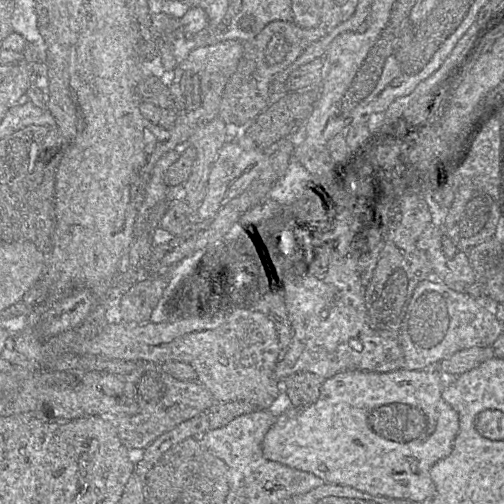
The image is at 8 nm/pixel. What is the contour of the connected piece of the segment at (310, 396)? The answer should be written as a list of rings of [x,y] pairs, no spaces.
[[[302,371],[288,376],[280,383],[288,394],[293,407],[304,408],[318,400],[324,380],[326,379],[314,373]]]

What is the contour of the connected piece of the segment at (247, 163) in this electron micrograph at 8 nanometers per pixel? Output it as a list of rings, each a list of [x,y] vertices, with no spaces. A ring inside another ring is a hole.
[[[246,135],[238,142],[226,142],[217,154],[210,171],[207,191],[200,205],[197,215],[201,220],[213,217],[220,208],[235,197],[246,191],[261,172],[268,167],[268,156],[266,152],[257,148]]]

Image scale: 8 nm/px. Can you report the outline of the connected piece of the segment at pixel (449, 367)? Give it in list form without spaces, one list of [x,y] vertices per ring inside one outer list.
[[[492,346],[471,347],[442,360],[438,363],[437,370],[441,374],[459,376],[493,358],[493,356]]]

